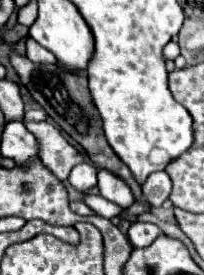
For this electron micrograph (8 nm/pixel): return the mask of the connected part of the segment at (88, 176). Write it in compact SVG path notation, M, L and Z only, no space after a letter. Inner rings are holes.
M82 162L82 164L78 164L76 168L72 168L68 182L70 182L76 190L84 192L84 190L88 190L88 188L92 188L92 186L96 184L96 174L98 174L96 166L92 166L92 164L88 164L88 162Z

